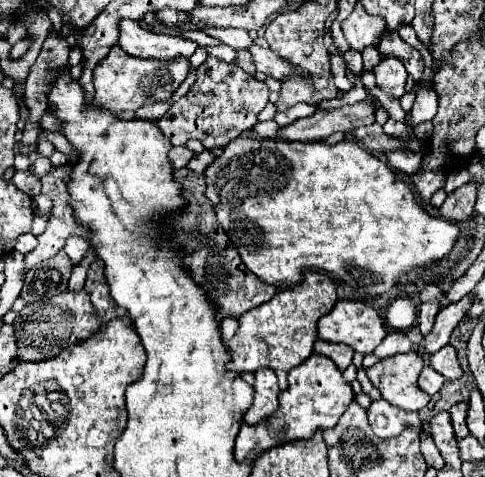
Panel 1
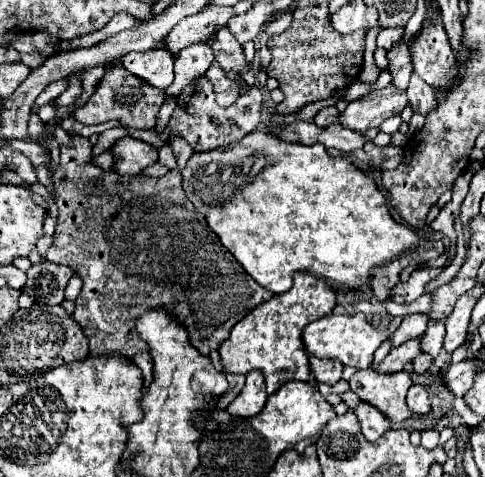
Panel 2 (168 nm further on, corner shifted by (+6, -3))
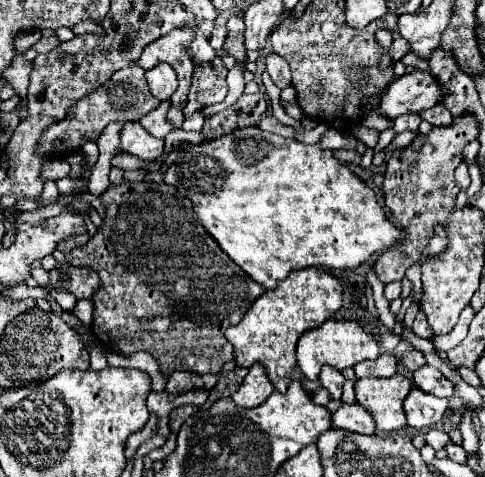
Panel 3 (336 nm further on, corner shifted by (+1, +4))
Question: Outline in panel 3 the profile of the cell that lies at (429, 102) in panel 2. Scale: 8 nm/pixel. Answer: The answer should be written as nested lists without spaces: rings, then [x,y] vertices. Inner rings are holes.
[[[442,103],[434,105],[432,109],[424,109],[420,113],[420,117],[426,119],[430,125],[436,125],[436,127],[442,127],[442,125],[450,125],[452,123],[452,113]]]

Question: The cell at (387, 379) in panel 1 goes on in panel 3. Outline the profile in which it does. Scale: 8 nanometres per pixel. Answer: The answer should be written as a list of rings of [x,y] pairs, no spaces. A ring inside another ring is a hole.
[[[400,373],[390,379],[366,377],[356,381],[356,401],[374,415],[378,431],[392,433],[406,425],[402,403],[410,389],[412,381]]]

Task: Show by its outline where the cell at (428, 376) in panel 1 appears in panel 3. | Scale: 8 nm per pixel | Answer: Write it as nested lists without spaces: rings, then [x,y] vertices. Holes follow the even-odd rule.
[[[416,385],[408,393],[404,401],[404,411],[410,427],[422,429],[422,427],[432,427],[434,423],[440,421],[442,413],[448,407],[448,399],[444,397],[430,397],[430,393],[422,393]]]

